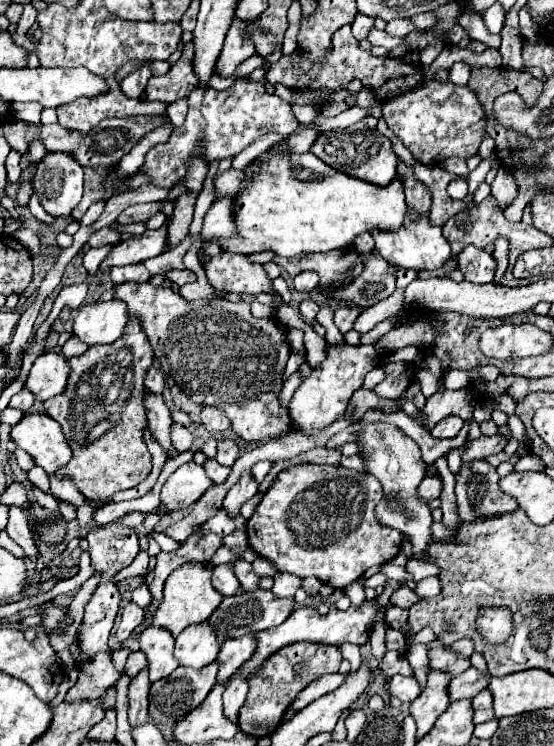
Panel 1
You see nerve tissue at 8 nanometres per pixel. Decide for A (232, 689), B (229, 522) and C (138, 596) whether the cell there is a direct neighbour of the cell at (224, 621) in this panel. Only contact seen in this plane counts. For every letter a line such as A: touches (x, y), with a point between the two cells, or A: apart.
A: apart
B: apart
C: apart

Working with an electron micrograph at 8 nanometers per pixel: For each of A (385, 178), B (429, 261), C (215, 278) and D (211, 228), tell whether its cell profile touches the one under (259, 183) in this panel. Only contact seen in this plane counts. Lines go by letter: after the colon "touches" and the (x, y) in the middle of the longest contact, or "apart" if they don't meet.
A: touches (349, 174)
B: touches (395, 228)
C: touches (235, 252)
D: touches (232, 218)

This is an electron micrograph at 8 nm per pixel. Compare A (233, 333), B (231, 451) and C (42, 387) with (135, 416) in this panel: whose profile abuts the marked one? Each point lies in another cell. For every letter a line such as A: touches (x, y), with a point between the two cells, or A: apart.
A: touches (146, 336)
B: apart
C: touches (67, 381)

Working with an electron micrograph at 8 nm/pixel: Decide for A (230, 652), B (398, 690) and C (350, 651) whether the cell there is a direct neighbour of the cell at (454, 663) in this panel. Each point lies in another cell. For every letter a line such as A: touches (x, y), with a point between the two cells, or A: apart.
A: apart
B: apart
C: apart

